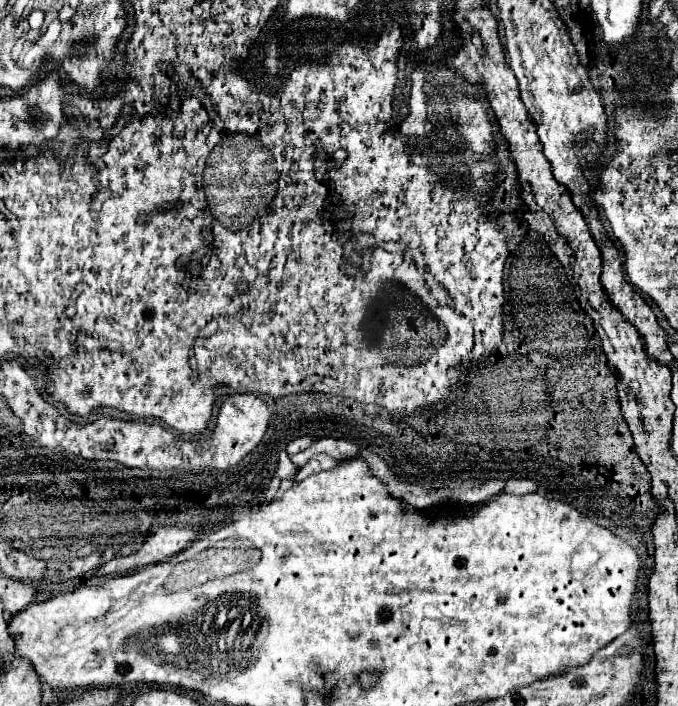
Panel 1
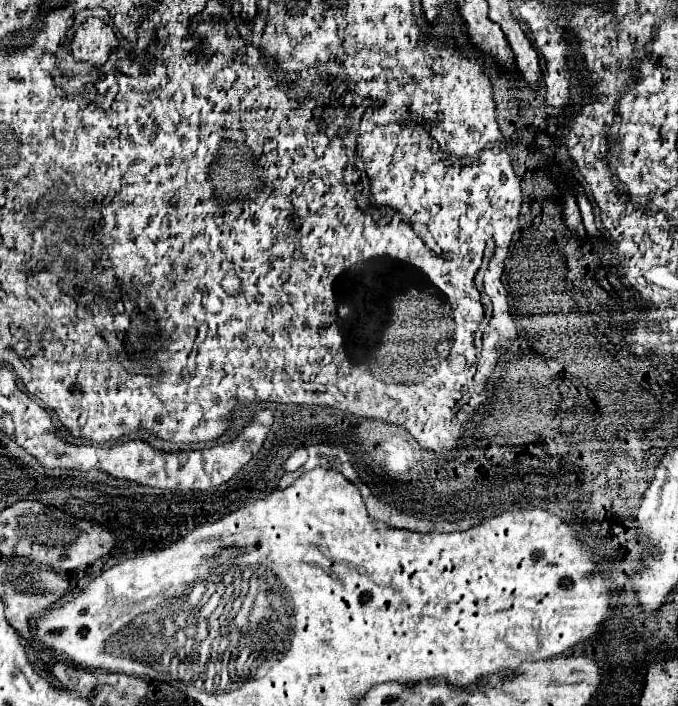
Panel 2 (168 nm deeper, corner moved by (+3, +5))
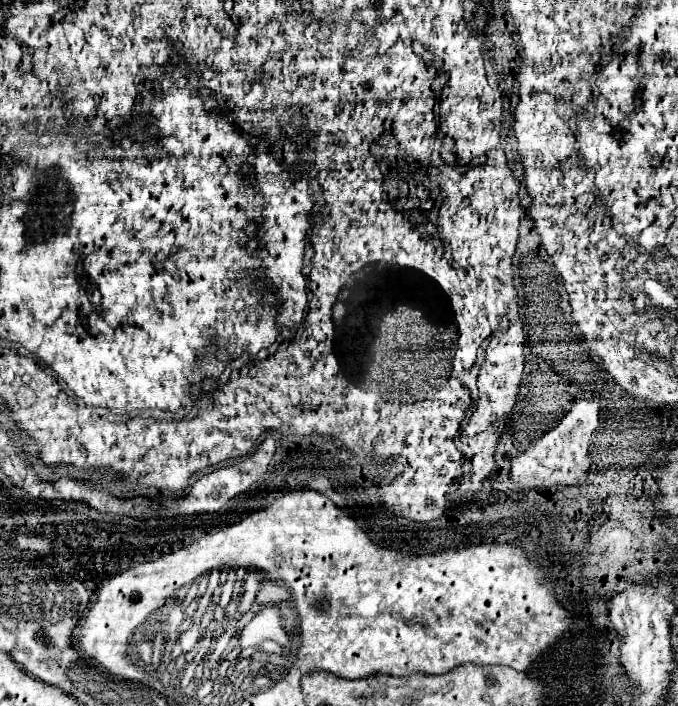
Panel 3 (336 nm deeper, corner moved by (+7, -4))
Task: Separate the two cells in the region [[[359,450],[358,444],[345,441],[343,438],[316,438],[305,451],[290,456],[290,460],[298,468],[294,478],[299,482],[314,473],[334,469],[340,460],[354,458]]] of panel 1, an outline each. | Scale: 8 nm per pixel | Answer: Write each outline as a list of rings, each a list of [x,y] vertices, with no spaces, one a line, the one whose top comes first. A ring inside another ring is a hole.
[[[329,436],[316,438],[314,443],[310,445],[305,451],[301,451],[295,455],[290,456],[297,468],[304,467],[308,463],[311,456],[326,455],[334,457],[335,460],[349,460],[354,458],[360,450],[358,444],[352,441],[345,441],[345,439],[337,439]]]
[[[316,455],[311,456],[308,463],[304,467],[298,468],[297,474],[295,475],[296,482],[303,481],[307,477],[314,475],[314,473],[319,473],[329,469],[334,469],[338,465],[338,460],[334,457],[326,455]]]

